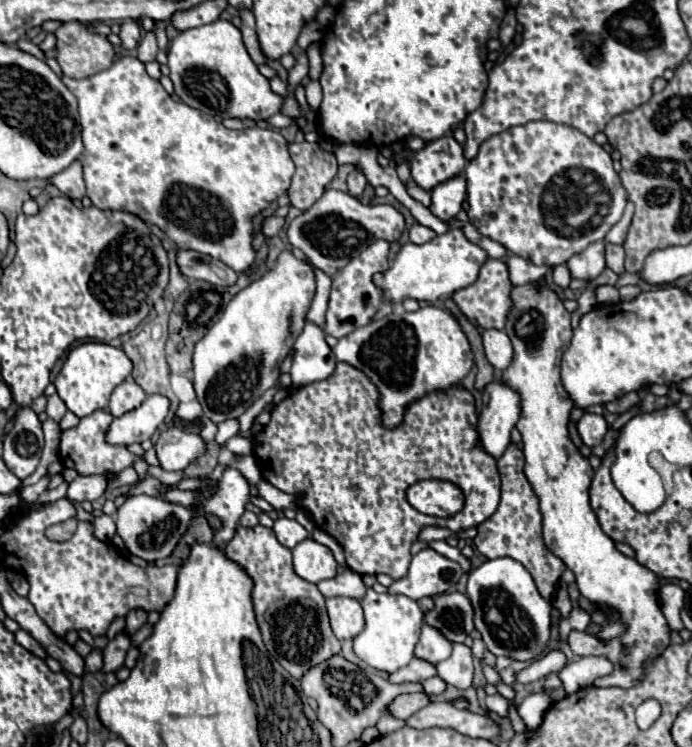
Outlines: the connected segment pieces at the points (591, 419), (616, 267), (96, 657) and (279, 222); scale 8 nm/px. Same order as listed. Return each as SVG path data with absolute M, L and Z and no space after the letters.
M583 412L581 420L577 422L577 432L583 440L585 446L593 448L597 444L601 444L605 432L607 432L607 422L603 416L599 414L591 414L591 412Z
M607 244L605 246L605 260L607 260L607 268L611 268L615 274L621 274L623 268L623 260L625 260L625 252L621 246L615 244Z
M93 650L85 658L85 672L97 672L101 670L101 650Z
M267 216L263 222L261 222L261 234L265 238L271 238L275 236L285 224L285 218L279 218L279 216Z

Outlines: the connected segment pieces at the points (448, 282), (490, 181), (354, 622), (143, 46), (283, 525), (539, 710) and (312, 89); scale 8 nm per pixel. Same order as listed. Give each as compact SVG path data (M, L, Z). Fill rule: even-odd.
M451 228L449 232L435 236L425 244L403 244L395 258L395 264L385 272L377 272L373 276L373 282L383 292L383 298L391 304L401 304L405 298L413 298L417 302L435 302L441 296L449 298L457 288L473 284L485 260L487 252L481 246L469 242L461 228Z
M547 120L513 126L485 140L477 156L469 160L463 176L467 182L469 222L483 236L503 244L511 254L517 254L537 266L541 264L547 268L565 264L573 254L579 254L589 244L603 240L609 228L619 222L627 202L625 188L617 172L613 170L611 156L599 144L595 144L591 138L577 132L575 128L569 128L567 124L549 124ZM587 184L597 184L597 192L587 194Z
M335 596L327 598L327 612L331 620L331 628L339 640L347 640L357 636L361 628L365 626L361 604L355 598L347 596Z
M147 32L145 38L139 42L139 48L137 48L137 58L147 64L147 62L153 62L155 56L157 56L157 40L155 40L155 32Z
M285 516L275 520L273 532L275 532L277 540L281 544L285 544L287 548L295 548L297 542L301 542L301 540L305 540L305 536L309 536L309 532L305 532L305 528L297 520L291 520Z
M539 692L539 694L531 694L527 696L521 706L517 708L521 720L525 722L525 728L533 730L533 728L539 728L541 726L541 718L543 718L543 712L549 710L551 706L551 698L549 698L549 692Z
M309 80L305 84L305 96L309 100L309 108L311 110L317 110L319 104L321 104L321 86L317 80Z

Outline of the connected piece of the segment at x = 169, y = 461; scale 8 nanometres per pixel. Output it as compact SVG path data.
M169 428L159 434L155 442L159 466L167 472L183 470L191 460L205 452L205 442L197 432L183 432L181 428Z

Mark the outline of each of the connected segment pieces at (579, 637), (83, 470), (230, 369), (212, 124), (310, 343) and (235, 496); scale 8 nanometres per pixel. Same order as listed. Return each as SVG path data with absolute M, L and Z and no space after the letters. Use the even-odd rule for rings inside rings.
M533 284L517 286L513 288L513 308L505 332L513 344L513 360L509 368L499 372L499 380L515 388L521 398L517 430L523 436L525 476L541 506L545 546L575 574L579 592L599 608L613 608L627 628L625 634L611 640L573 630L567 642L577 656L605 656L613 664L613 672L597 678L593 682L595 686L633 688L643 682L645 664L655 662L669 646L671 628L657 602L661 580L635 558L615 548L615 542L601 530L589 504L593 468L569 440L567 422L573 402L565 388L561 388L559 378L561 356L569 348L573 336L571 314L545 284L541 284L539 290L535 290Z
M95 410L93 414L81 418L79 426L61 432L59 458L65 468L75 468L79 474L89 476L89 474L101 474L101 472L121 472L123 468L133 466L137 456L131 454L125 446L105 444L105 428L109 426L109 420L113 420L111 414L103 410Z
M285 250L279 254L277 264L267 270L261 278L253 280L239 294L231 298L225 308L223 318L197 342L193 354L193 370L195 370L195 392L197 400L203 406L203 412L215 424L239 418L267 388L271 388L279 378L279 366L291 350L301 326L303 318L311 306L315 296L315 272L307 258L299 260L293 252Z
M131 56L119 58L107 70L103 70L103 72L91 76L91 78L85 78L85 80L73 80L73 78L63 76L63 84L79 100L79 116L81 116L83 144L85 144L85 150L79 156L79 162L83 164L83 178L85 178L85 186L87 186L87 196L97 208L101 208L101 210L121 210L121 212L135 214L141 220L145 220L147 224L159 226L177 248L197 250L201 254L209 254L209 256L221 260L223 264L227 264L229 268L233 268L235 272L243 272L255 262L255 250L251 248L251 238L253 238L253 222L251 222L251 218L253 218L253 214L257 214L263 208L267 208L281 194L285 194L287 188L289 188L289 180L293 176L293 160L289 160L287 140L277 130L259 128L259 126L245 128L245 130L227 130L221 122L217 122L209 114L203 114L201 110L189 108L183 102L173 102L171 96L161 86L161 82L153 80L145 72L145 66L137 58L131 58Z
M305 322L303 332L295 342L295 356L291 366L293 384L307 386L313 382L321 382L335 372L337 360L325 342L325 334L311 322Z
M227 468L219 480L219 490L215 496L203 502L205 512L219 516L223 520L223 528L217 530L213 544L223 548L221 544L233 538L233 532L239 524L239 518L245 510L245 504L251 502L258 505L264 512L273 510L273 507L259 496L249 494L249 482L237 468Z

